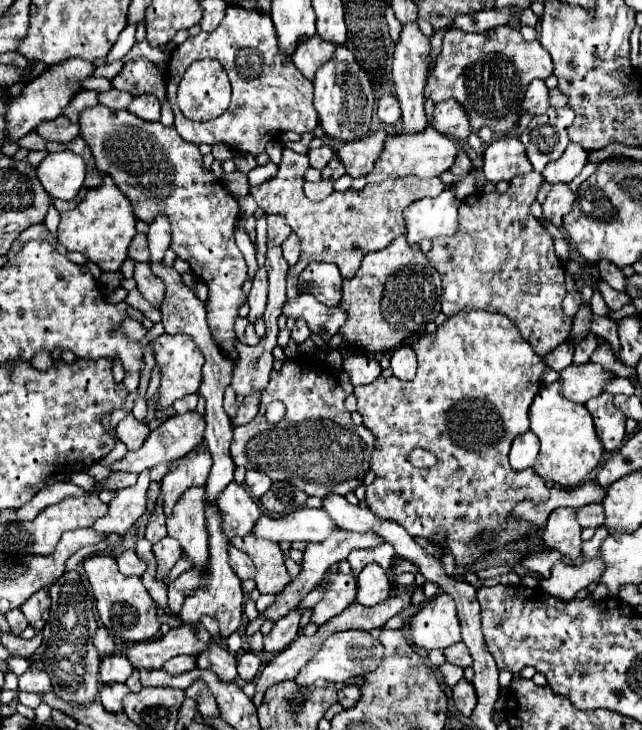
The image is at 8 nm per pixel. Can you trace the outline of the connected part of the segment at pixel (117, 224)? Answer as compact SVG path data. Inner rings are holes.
M104 177L100 187L88 189L86 197L70 211L60 215L58 225L58 241L68 251L78 251L92 263L96 263L102 271L120 271L124 259L128 257L128 245L136 235L136 217L132 213L130 201L120 193L112 177Z

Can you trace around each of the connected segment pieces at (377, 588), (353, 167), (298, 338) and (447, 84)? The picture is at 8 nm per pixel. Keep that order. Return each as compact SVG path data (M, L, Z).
M372 563L366 565L362 569L362 573L358 575L358 595L356 601L362 603L364 607L374 607L382 601L386 601L392 593L392 585L384 573L384 569L380 569L380 565Z
M378 127L366 133L362 139L344 143L342 149L336 151L336 155L342 159L348 175L352 177L368 175L374 169L374 161L380 157L386 139L388 139L386 129Z
M296 321L294 323L294 329L292 329L292 339L296 341L296 343L304 343L306 339L310 337L310 329L308 329L308 325L306 325L306 321Z
M496 27L486 33L450 29L428 75L426 97L434 103L456 99L470 119L472 133L478 133L482 127L490 127L496 135L510 133L520 121L522 99L532 79L546 79L550 73L550 53L540 41L524 41L516 29Z

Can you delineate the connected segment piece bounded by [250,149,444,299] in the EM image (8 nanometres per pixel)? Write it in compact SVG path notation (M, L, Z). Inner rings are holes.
M284 149L276 177L272 181L266 181L264 185L258 185L256 189L250 189L250 195L256 199L258 207L264 213L282 213L292 231L298 233L302 241L300 261L288 269L288 299L296 297L296 279L310 261L336 263L342 277L354 277L366 253L384 249L398 235L406 233L404 209L412 201L424 199L426 195L440 195L444 191L440 177L418 179L410 175L366 185L362 191L356 189L348 189L342 193L336 191L322 201L310 201L304 195L304 181L298 179L298 175L304 175L308 171L308 167L310 167L308 155Z

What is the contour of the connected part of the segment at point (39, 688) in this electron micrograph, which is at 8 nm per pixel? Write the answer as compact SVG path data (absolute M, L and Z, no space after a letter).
M32 667L20 677L18 689L20 691L34 691L34 693L48 693L48 691L52 691L52 683L44 671Z

